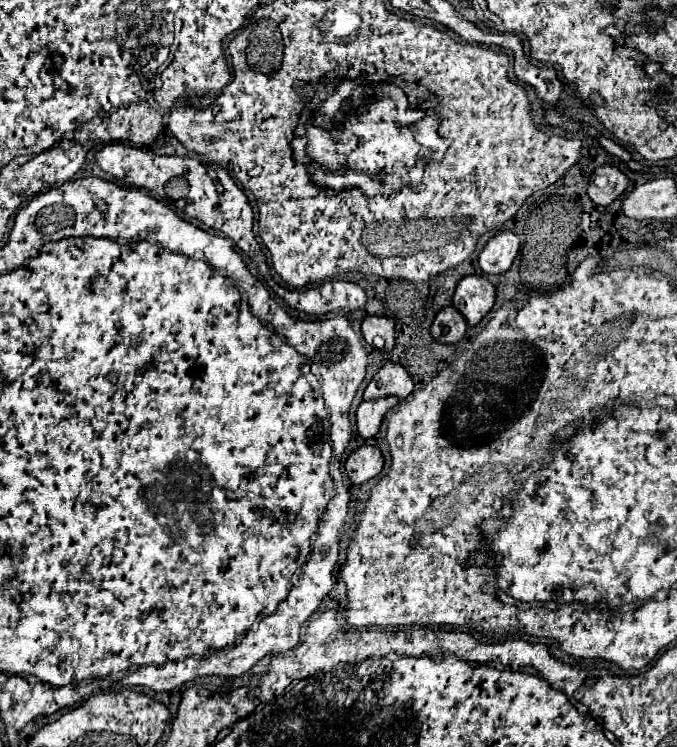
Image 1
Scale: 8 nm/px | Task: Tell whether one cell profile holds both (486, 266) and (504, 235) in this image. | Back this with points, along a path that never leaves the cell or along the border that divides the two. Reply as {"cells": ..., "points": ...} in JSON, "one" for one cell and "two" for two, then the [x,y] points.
{"cells":"one","points":[[483,263]]}

